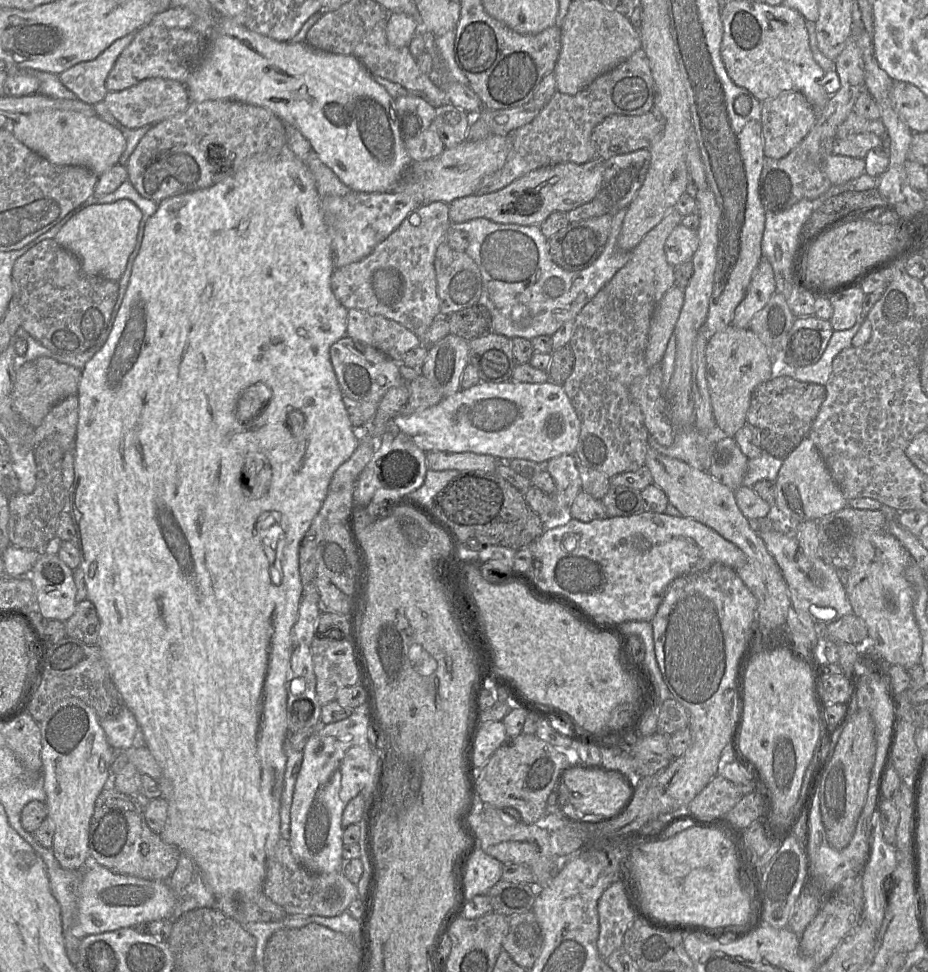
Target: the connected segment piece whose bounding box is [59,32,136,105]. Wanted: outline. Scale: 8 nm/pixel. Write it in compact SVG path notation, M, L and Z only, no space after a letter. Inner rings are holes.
M136 32L116 40L97 58L80 62L59 75L61 83L79 100L95 105L103 101L108 90L107 77L122 51L133 41Z

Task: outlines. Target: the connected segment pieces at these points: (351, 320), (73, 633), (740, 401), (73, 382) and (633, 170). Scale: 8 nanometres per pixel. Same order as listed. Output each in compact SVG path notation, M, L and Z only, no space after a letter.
M349 309L347 336L372 346L396 363L402 363L404 354L422 344L421 340L403 325L380 315Z
M83 600L76 605L74 614L65 622L68 637L88 645L97 645L100 621L94 604Z
M731 324L715 333L708 340L705 355L706 378L716 425L722 435L733 437L747 423L754 389L777 372L767 348L749 328L740 329Z
M39 357L31 361L18 361L11 393L12 407L23 421L32 427L41 424L51 408L70 395L77 395L81 370L50 357Z
M649 148L604 160L604 175L595 199L608 211L628 207L640 189L650 165Z

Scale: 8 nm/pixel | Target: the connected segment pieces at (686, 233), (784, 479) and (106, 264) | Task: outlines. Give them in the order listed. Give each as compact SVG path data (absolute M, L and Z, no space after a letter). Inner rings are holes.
M679 223L665 241L665 254L668 263L676 267L682 262L691 260L698 248L698 244L697 231Z
M806 437L783 460L775 480L775 503L784 517L792 524L821 518L838 512L848 505L841 489L833 479L826 463L813 441Z
M129 199L93 204L71 217L53 239L78 258L86 274L118 282L135 248L141 219L140 208Z

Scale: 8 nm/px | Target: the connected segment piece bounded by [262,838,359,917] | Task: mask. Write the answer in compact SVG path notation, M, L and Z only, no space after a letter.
M280 838L267 860L266 876L262 892L275 904L282 907L289 916L337 916L348 909L350 903L359 897L357 885L351 883L342 872L316 874L306 869L293 855L289 840Z

